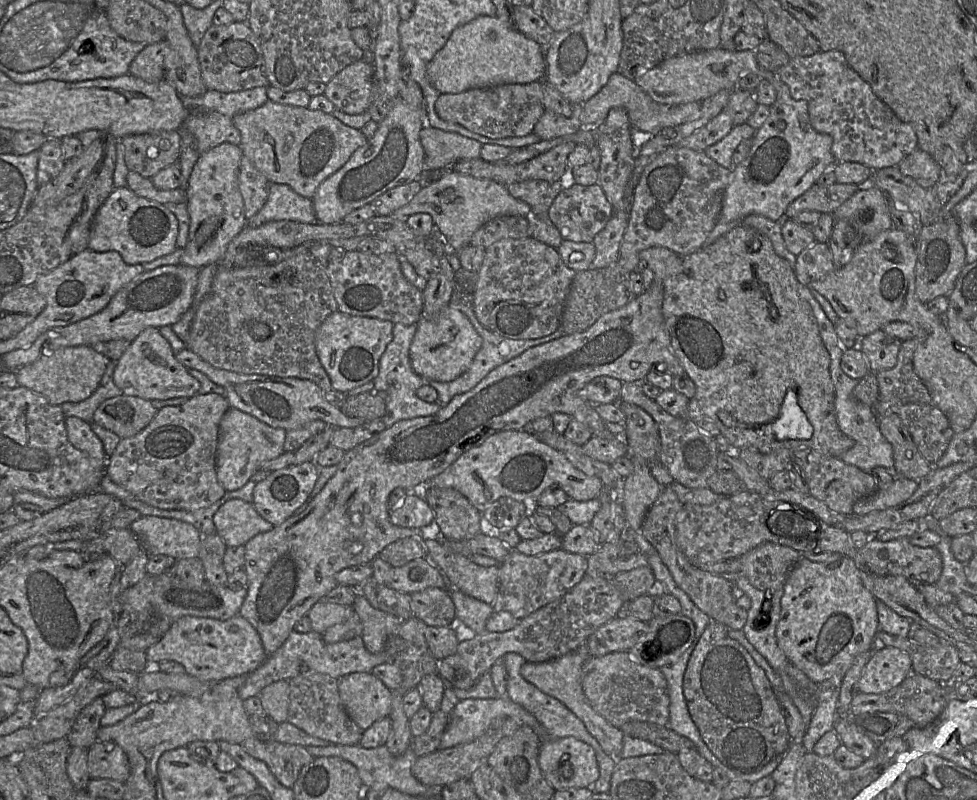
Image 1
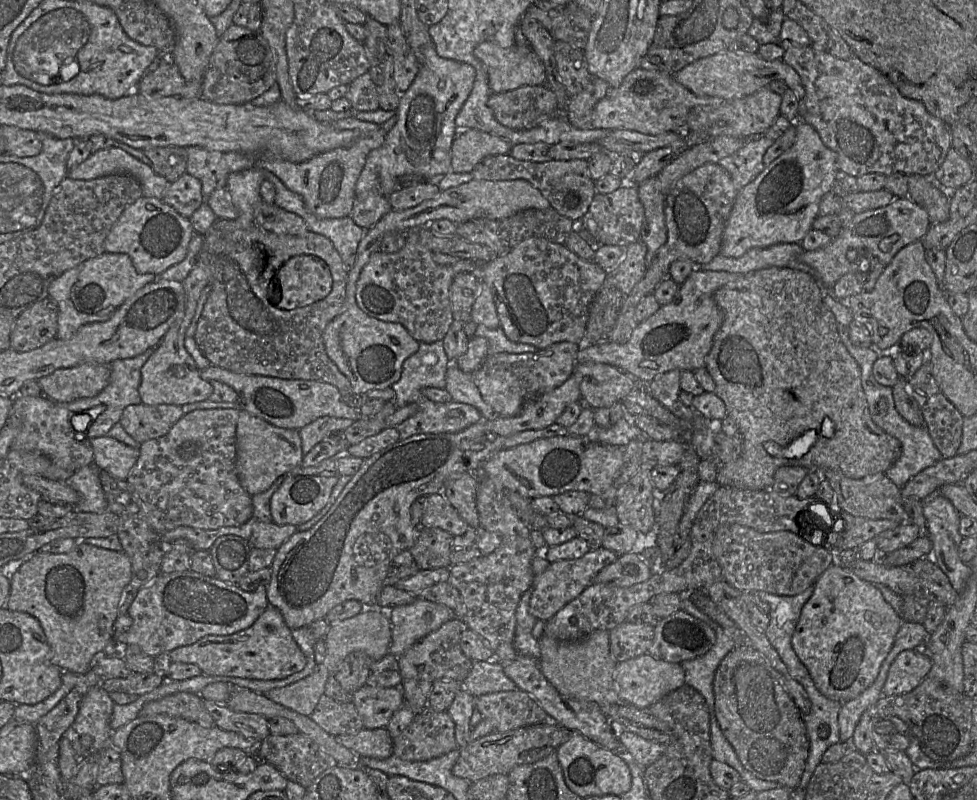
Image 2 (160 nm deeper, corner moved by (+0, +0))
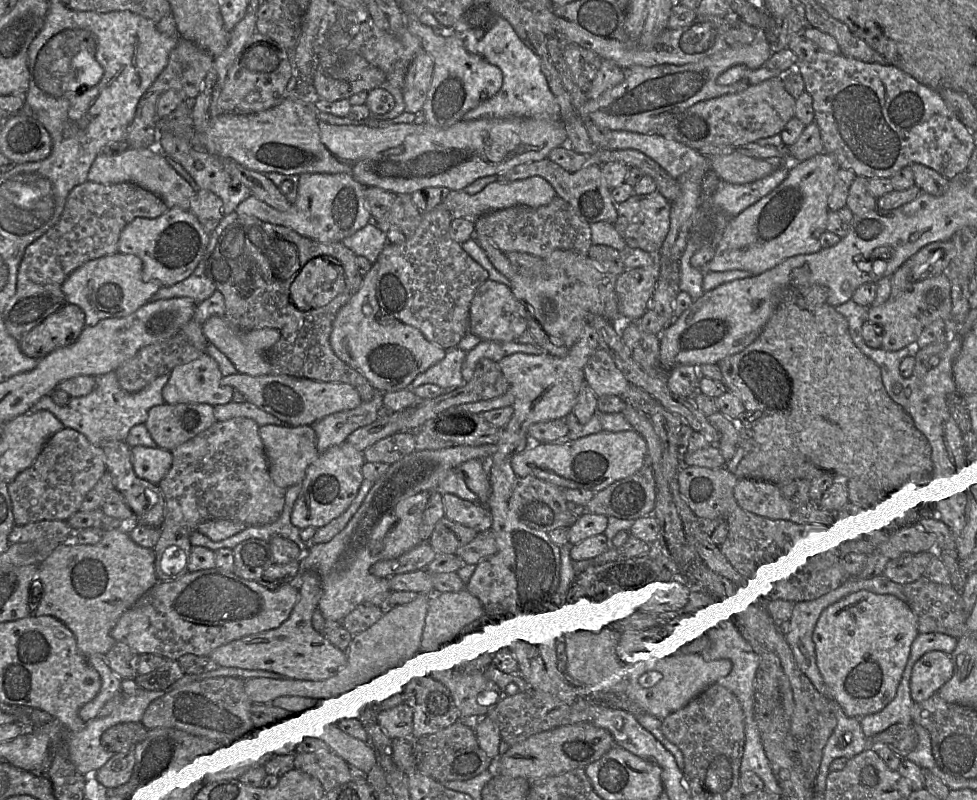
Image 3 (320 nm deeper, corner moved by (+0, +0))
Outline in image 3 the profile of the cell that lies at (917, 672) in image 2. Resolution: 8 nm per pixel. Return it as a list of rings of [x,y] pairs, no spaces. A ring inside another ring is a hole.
[[[942,651],[925,653],[913,666],[910,694],[914,702],[922,702],[938,693],[954,673],[951,655]]]

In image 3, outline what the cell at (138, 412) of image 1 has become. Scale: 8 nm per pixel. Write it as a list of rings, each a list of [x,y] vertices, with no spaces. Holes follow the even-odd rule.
[[[163,404],[149,409],[144,425],[156,447],[171,452],[216,421],[209,404]]]

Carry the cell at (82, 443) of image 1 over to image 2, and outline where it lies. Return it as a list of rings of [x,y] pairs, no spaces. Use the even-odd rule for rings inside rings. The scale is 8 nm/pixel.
[[[108,436],[91,438],[88,442],[93,449],[92,465],[116,479],[126,480],[139,457],[138,448]]]

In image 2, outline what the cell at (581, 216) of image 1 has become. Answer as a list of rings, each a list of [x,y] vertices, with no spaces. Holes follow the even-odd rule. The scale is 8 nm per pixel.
[[[628,184],[611,193],[597,192],[585,215],[575,221],[574,231],[587,230],[599,245],[628,246],[641,239],[645,224],[645,208],[638,188]]]

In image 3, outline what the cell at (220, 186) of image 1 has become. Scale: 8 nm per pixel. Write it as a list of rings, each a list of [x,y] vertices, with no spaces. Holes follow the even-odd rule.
[[[203,354],[170,372],[162,389],[164,404],[229,404],[235,389],[222,385],[222,378],[216,361]]]

